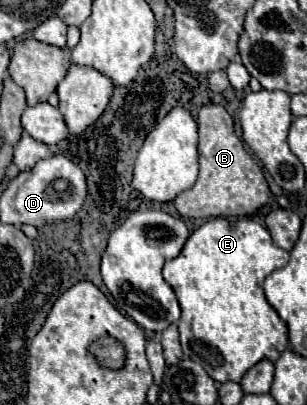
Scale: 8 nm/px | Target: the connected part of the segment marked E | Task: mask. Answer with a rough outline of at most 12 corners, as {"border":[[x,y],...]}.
{"border":[[216,217],[163,278],[183,352],[239,382],[289,346],[265,226]]}

